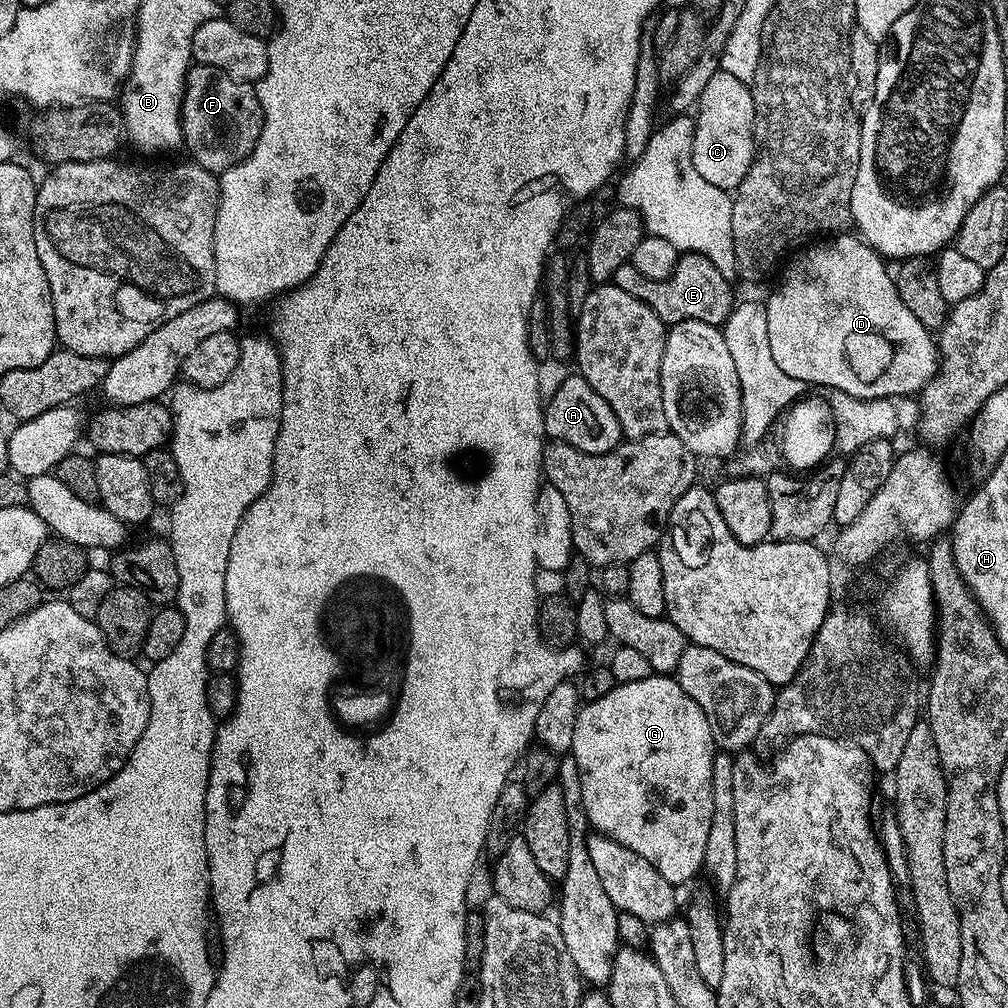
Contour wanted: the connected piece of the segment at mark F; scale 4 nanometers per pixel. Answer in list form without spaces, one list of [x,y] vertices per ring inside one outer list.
[[[193,63],[184,83],[180,121],[184,131],[183,147],[193,161],[205,170],[219,174],[242,162],[254,150],[264,125],[260,97],[251,83],[236,80],[205,64]]]

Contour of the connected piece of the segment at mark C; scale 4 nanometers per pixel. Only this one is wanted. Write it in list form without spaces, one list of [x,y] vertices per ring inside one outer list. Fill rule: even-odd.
[[[718,71],[710,82],[706,82],[706,90],[702,90],[694,109],[692,161],[694,170],[698,170],[698,174],[710,182],[710,186],[735,190],[742,178],[746,178],[756,157],[755,109],[751,87],[745,81],[734,78],[734,74]]]

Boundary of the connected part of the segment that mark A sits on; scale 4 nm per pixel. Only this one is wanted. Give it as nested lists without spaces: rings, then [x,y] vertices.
[[[578,374],[568,376],[544,404],[544,434],[549,441],[569,444],[586,454],[606,454],[622,443],[622,433],[614,410],[606,406],[606,398]]]

